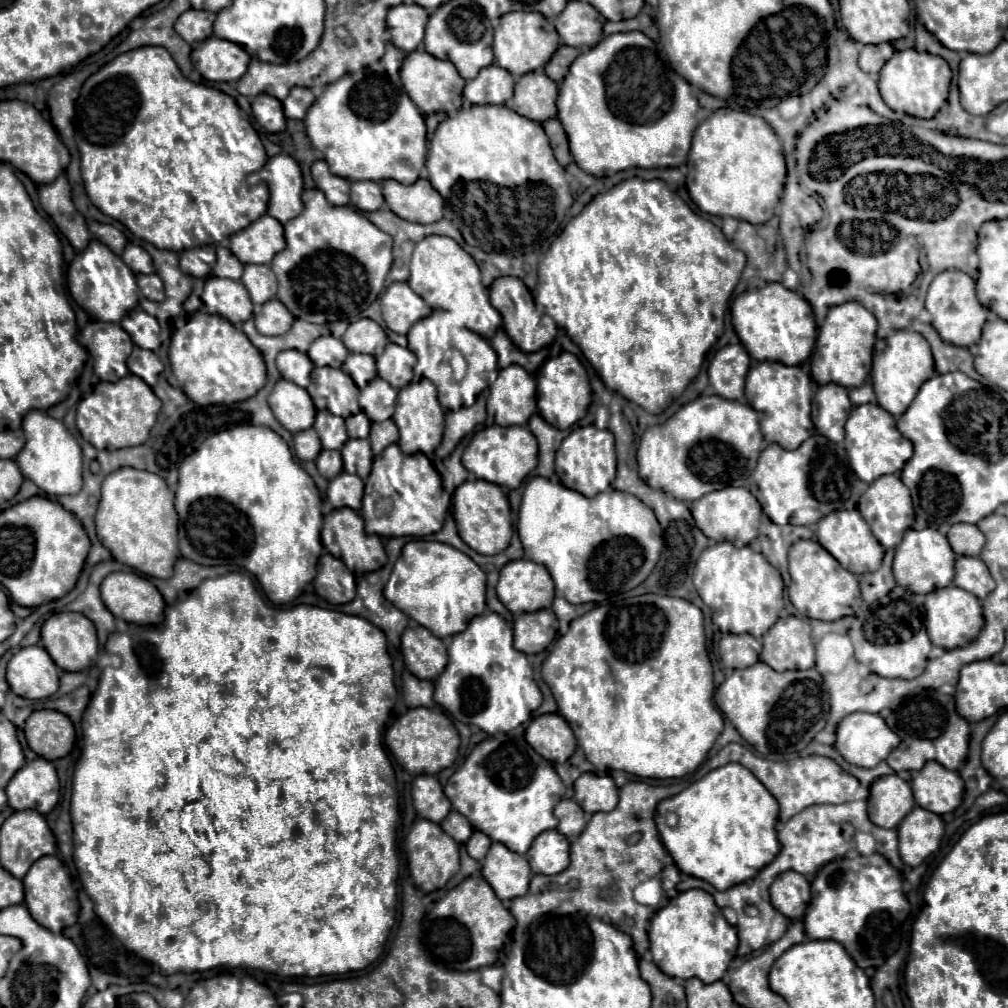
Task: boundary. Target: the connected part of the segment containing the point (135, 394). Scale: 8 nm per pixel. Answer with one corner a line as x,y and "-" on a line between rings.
129,373
117,383
97,383
95,391
77,407
77,429
81,431
83,439
89,441
95,449
143,445
157,421
159,407
161,401
155,397
151,387
143,379
137,379
137,375

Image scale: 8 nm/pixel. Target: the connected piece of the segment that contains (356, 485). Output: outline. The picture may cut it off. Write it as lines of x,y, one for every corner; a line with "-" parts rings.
341,471
335,479
329,481
327,499
337,507
351,507
355,511
361,509
361,495
363,495
363,481
357,475
349,475

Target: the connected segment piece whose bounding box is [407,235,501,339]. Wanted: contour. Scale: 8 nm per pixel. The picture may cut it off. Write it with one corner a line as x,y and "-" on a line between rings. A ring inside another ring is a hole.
429,235
415,245
411,259
409,287
417,291
433,309
445,309
461,315
463,325
477,335
491,339
501,327
499,311
489,303
489,289
481,283
481,271
473,257
461,249
461,245
449,237

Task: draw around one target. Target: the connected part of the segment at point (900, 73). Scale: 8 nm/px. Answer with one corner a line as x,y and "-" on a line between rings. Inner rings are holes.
915,49
895,51
895,55
883,65
879,73
879,91
883,101
893,111
903,111
913,117
931,119
949,97
953,73
943,57
931,53
917,53

